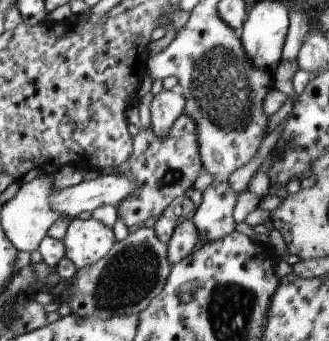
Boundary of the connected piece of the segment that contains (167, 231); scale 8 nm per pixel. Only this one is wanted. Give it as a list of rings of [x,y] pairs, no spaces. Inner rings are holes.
[[[199,189],[187,190],[180,198],[174,198],[174,202],[170,202],[170,206],[152,222],[154,235],[160,239],[160,242],[167,244],[179,224],[185,220],[192,220],[196,206],[200,206],[200,196],[202,192]]]

